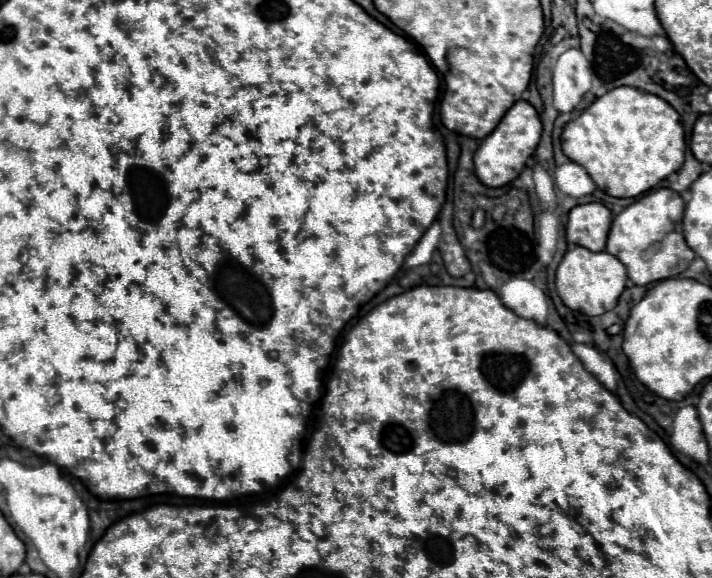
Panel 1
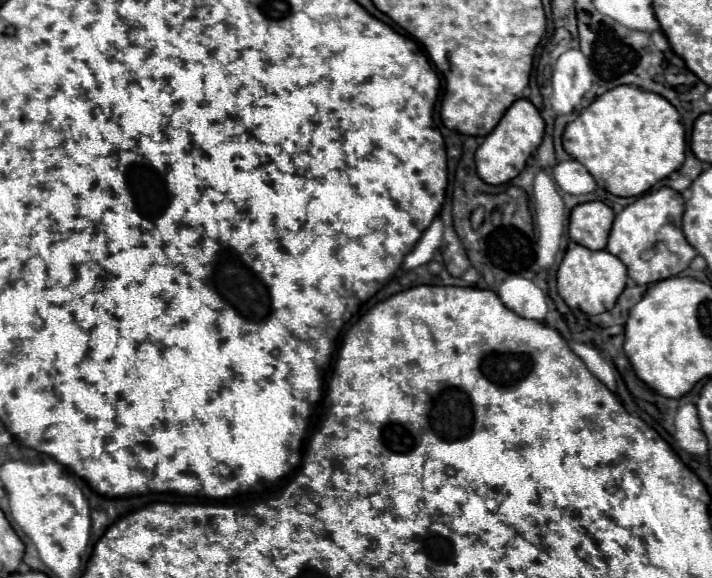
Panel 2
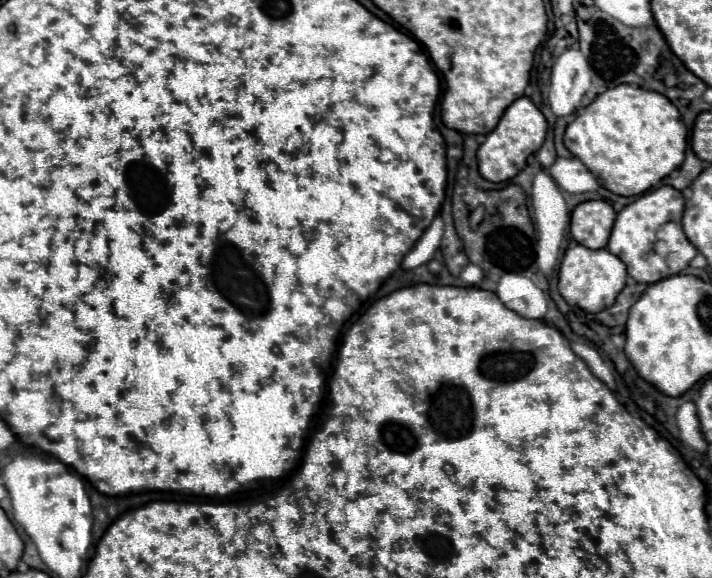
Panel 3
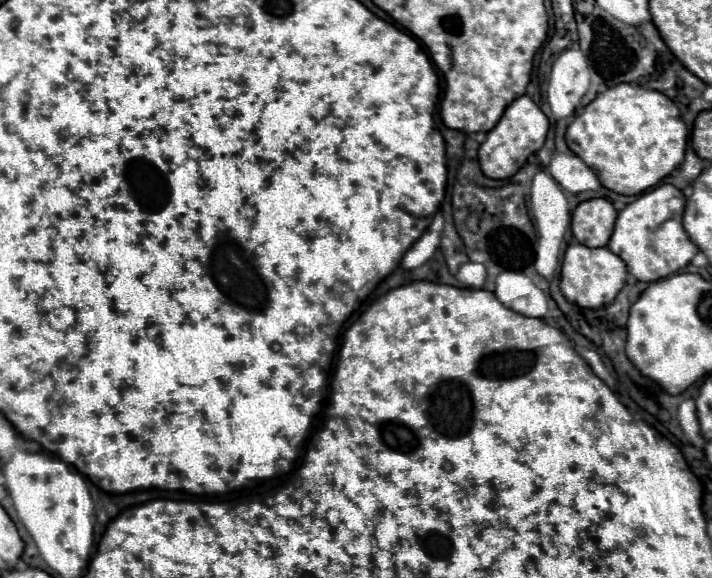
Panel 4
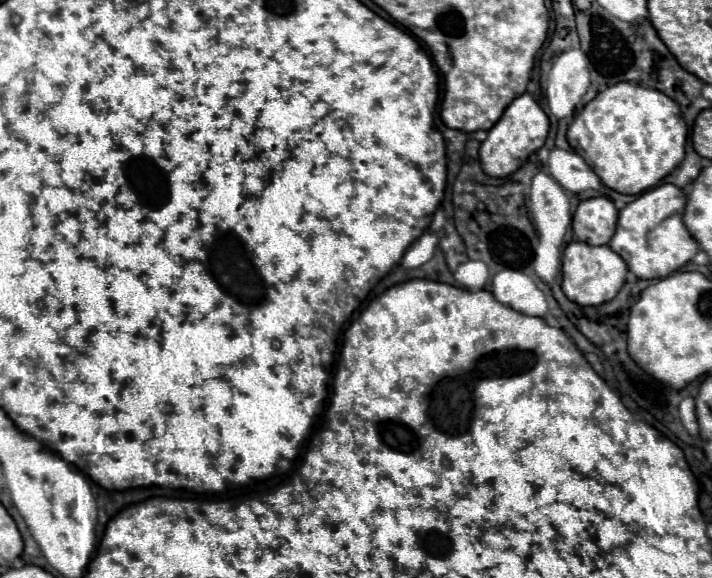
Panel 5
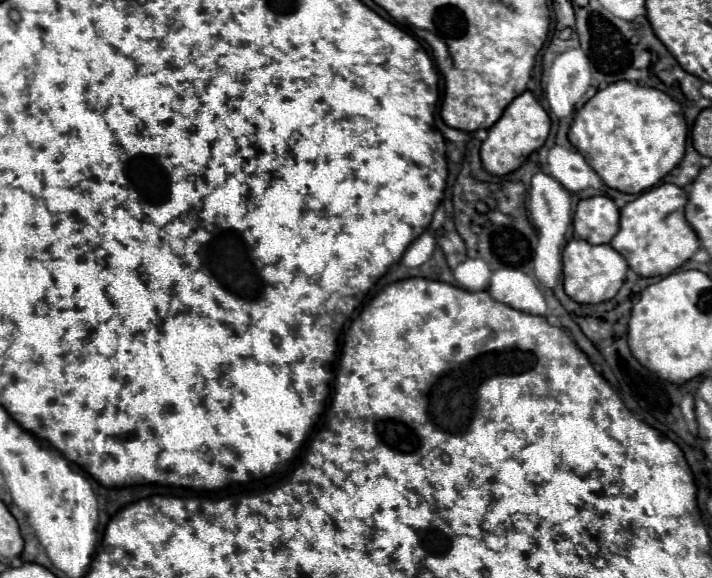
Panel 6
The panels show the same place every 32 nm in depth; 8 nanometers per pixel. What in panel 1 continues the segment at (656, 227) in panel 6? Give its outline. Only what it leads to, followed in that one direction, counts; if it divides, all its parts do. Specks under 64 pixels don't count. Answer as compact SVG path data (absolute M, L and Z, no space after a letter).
M658 188L626 206L614 218L606 252L616 256L626 266L628 278L634 284L646 286L658 280L674 278L690 266L696 254L692 252L692 248L688 248L682 236L682 212L684 200L680 198L680 194L670 188Z

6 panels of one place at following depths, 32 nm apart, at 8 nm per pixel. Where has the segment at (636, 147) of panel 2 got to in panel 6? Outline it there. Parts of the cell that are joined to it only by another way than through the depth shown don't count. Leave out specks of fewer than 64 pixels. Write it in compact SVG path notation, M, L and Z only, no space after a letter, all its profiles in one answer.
M618 80L598 90L574 116L568 138L610 188L642 194L684 158L686 120L680 104L656 88Z

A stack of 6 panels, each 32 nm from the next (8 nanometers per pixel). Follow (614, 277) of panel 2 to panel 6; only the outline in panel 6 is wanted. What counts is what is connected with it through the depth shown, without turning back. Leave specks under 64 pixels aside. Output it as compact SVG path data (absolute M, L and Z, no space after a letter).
M572 238L566 244L562 252L562 264L564 264L564 290L572 300L580 304L598 304L614 298L620 286L624 284L628 272L624 256L620 256L610 244L594 246L580 238Z

